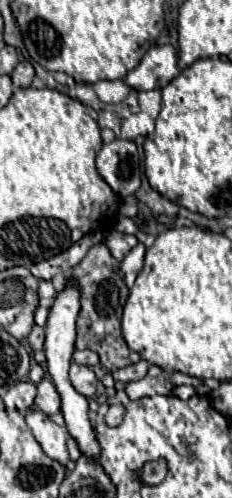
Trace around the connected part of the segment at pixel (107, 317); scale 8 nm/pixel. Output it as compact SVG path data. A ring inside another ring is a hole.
M96 244L88 250L84 260L68 274L68 280L76 280L80 284L80 336L76 338L76 350L94 350L100 356L100 364L108 370L118 370L128 364L130 348L122 336L122 308L128 298L128 286L120 276L120 262L110 254L104 244Z

